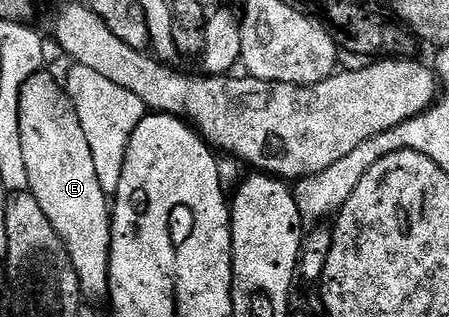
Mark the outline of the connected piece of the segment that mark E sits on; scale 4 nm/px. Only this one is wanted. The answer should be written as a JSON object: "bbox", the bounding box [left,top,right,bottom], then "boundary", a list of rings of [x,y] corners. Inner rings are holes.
{"bbox":[19,70,111,297],"boundary":[[[44,70],[35,74],[33,78],[29,78],[29,82],[25,82],[25,86],[19,95],[21,154],[25,154],[25,171],[29,174],[29,191],[33,198],[37,198],[37,206],[41,206],[41,210],[45,210],[45,218],[49,218],[53,230],[57,230],[57,234],[63,240],[64,246],[67,247],[69,258],[77,270],[80,293],[82,293],[84,297],[106,297],[111,282],[111,208],[109,207],[109,197],[101,190],[101,182],[97,182],[97,170],[93,167],[93,153],[89,150],[89,141],[85,138],[85,130],[81,130],[81,118],[77,118],[77,110],[73,106],[71,99],[67,96],[66,87],[64,87],[60,81],[58,84],[58,82],[50,76],[49,72],[50,71]]]}

